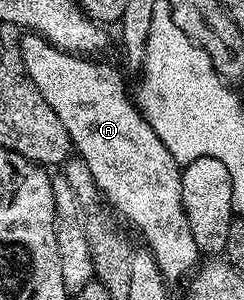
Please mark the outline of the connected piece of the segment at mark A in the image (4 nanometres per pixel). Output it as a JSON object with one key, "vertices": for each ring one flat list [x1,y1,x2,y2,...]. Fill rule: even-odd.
{"vertices":[[24,33,20,37,19,51,27,76,37,86,57,118,61,119,65,130,69,131,76,155,86,162,104,199,120,217,127,217,139,228,147,242,148,251,154,254,154,260,168,283,174,284,183,277,186,279,198,265,201,253,189,227,184,203,181,202,182,171,157,132,144,119,132,97,130,100,120,72,109,64,91,62,89,60,92,59,88,57,61,51,44,40,39,33]]}

